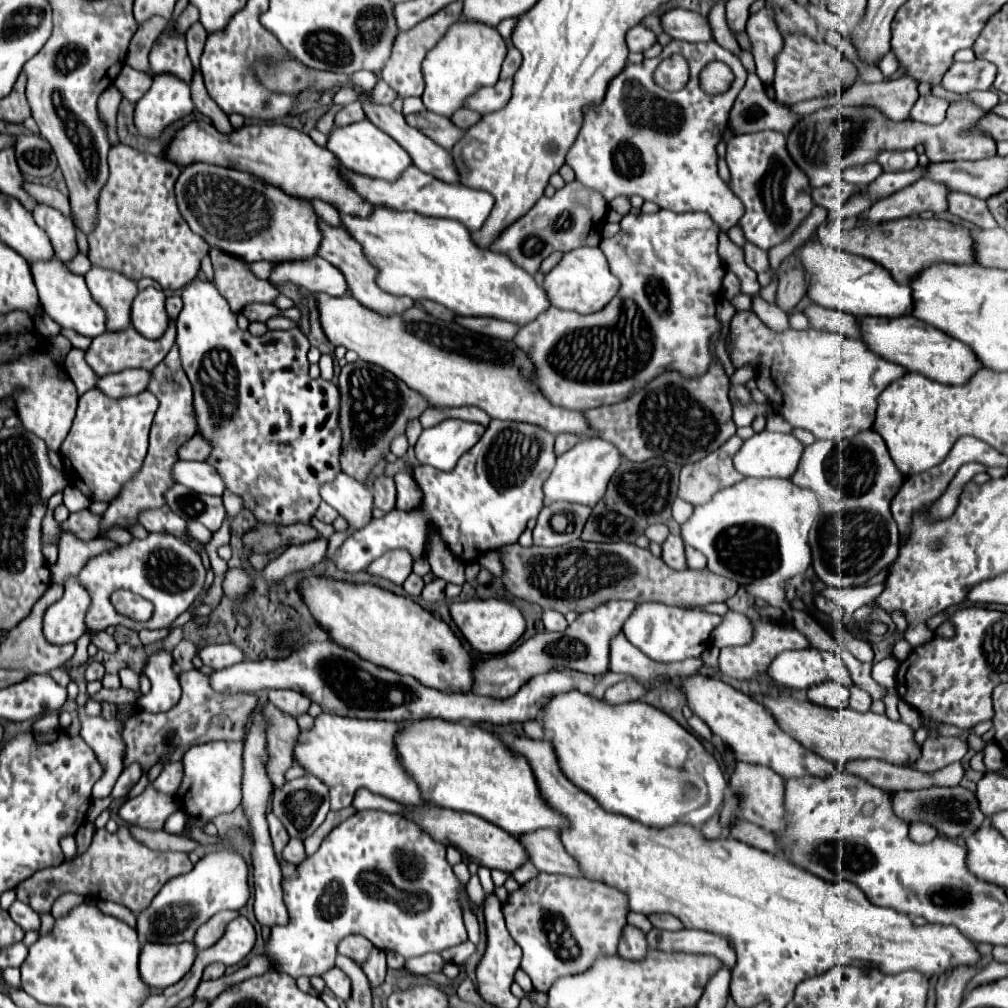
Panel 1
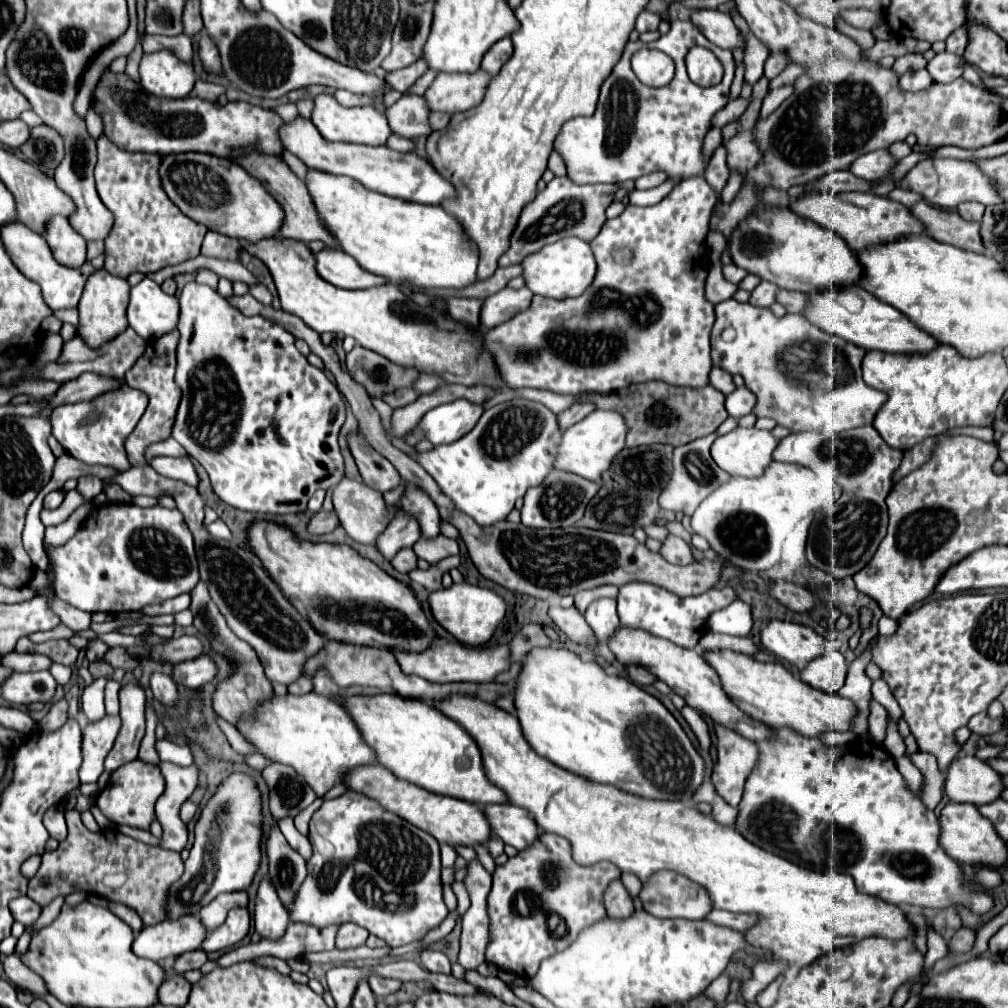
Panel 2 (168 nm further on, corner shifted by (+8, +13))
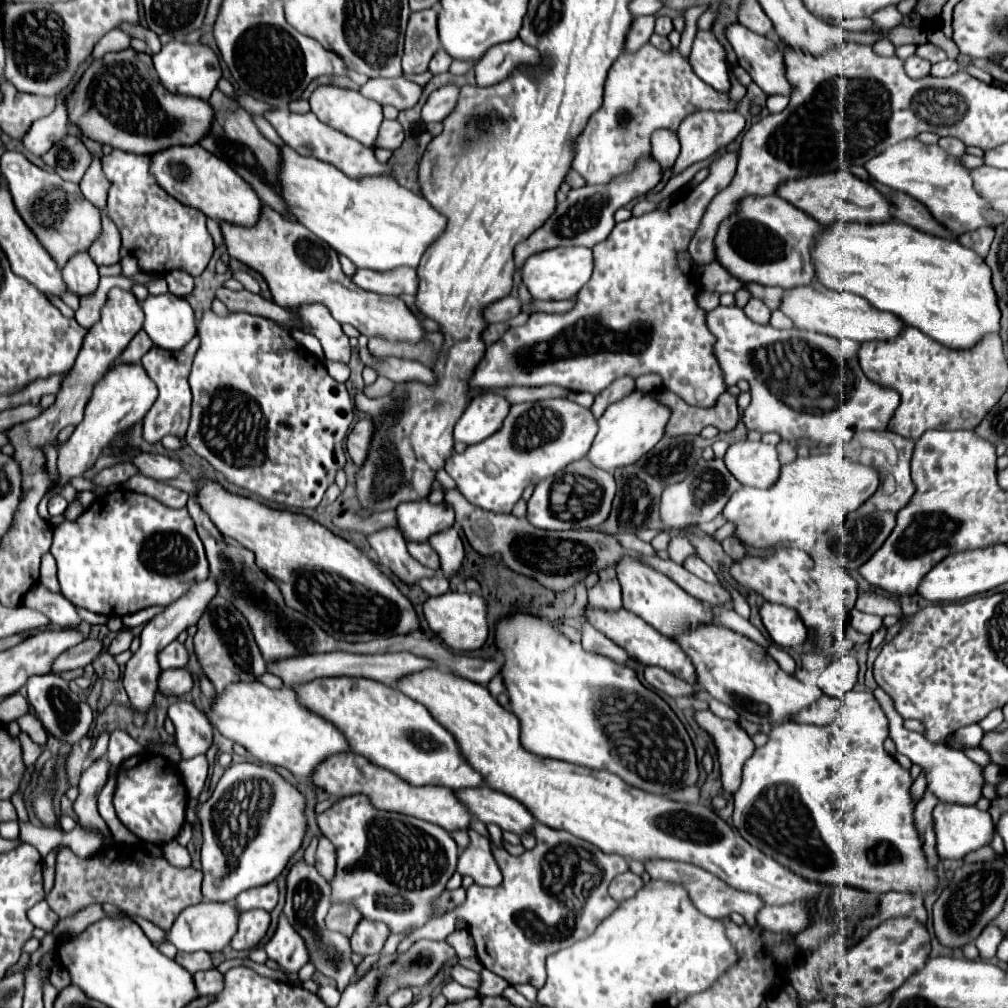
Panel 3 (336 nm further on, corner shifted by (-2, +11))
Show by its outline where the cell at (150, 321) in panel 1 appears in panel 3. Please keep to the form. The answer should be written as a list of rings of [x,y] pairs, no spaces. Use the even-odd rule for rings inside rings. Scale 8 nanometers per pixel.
[[[170,292],[148,296],[142,302],[144,332],[156,346],[166,350],[184,348],[196,334],[196,320],[190,304]]]

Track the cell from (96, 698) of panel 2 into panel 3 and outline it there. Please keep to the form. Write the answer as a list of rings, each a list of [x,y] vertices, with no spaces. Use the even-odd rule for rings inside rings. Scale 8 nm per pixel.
[[[108,730],[100,732],[100,736],[98,736],[98,740],[96,740],[96,744],[94,744],[92,756],[90,756],[90,758],[84,762],[84,768],[88,768],[92,760],[96,760],[96,758],[102,758],[102,756],[106,754],[106,748],[108,748],[108,738],[110,738],[110,732],[108,732]]]

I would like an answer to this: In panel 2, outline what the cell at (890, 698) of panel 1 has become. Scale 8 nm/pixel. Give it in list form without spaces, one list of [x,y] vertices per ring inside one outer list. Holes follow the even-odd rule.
[[[888,720],[888,734],[886,734],[886,740],[884,740],[882,744],[884,744],[884,748],[886,748],[886,750],[888,750],[888,752],[890,752],[894,758],[904,756],[906,746],[904,746],[902,736],[898,734],[898,726],[896,726],[896,722]]]

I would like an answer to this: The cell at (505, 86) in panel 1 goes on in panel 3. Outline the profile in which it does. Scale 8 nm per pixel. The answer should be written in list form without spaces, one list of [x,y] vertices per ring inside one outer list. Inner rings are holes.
[[[446,84],[446,86],[434,90],[422,108],[422,120],[426,124],[442,122],[456,108],[458,96],[460,96],[460,88],[456,84]]]

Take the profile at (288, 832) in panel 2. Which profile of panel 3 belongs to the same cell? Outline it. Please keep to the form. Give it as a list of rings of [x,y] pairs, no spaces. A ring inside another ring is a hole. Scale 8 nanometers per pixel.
[[[324,836],[318,842],[318,848],[316,848],[316,864],[314,866],[316,866],[318,874],[324,876],[326,880],[330,880],[330,876],[334,876],[334,846]]]

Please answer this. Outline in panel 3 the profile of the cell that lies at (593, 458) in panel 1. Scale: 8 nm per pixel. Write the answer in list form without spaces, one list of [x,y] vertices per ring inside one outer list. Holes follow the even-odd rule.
[[[632,392],[624,396],[620,402],[610,404],[610,408],[606,408],[606,412],[600,416],[598,434],[586,454],[586,460],[606,472],[614,472],[616,468],[634,464],[664,436],[664,426],[668,418],[670,412],[666,412],[666,408],[662,408],[662,404],[658,404],[650,394]]]

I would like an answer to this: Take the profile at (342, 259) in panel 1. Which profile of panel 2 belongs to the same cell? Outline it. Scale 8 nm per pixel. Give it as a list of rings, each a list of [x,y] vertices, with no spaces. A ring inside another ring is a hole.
[[[244,154],[244,158],[232,158],[232,160],[236,160],[236,164],[240,164],[248,174],[252,174],[268,190],[268,194],[272,194],[272,198],[276,198],[276,202],[280,202],[280,206],[284,210],[284,222],[282,222],[280,234],[284,238],[298,238],[298,240],[304,240],[304,242],[322,240],[330,248],[336,248],[336,240],[318,222],[316,208],[312,206],[312,198],[310,198],[304,182],[284,164],[284,160],[280,156]]]

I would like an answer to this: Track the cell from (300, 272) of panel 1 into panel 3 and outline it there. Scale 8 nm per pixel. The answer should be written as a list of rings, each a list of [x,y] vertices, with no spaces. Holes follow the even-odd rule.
[[[398,268],[398,272],[374,272],[374,270],[356,270],[354,276],[350,276],[352,284],[356,284],[362,290],[370,290],[376,294],[394,294],[394,296],[402,296],[402,294],[416,294],[418,292],[418,274],[414,268]]]

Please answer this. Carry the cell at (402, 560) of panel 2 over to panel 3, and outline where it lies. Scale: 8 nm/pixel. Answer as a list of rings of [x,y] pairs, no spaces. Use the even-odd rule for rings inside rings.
[[[408,544],[408,552],[414,560],[418,560],[422,566],[426,568],[432,568],[432,570],[438,570],[440,568],[440,562],[438,562],[438,556],[436,552],[430,548],[430,544]]]

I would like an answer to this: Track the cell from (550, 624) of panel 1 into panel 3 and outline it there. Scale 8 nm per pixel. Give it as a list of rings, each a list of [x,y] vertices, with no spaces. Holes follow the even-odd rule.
[[[584,616],[580,618],[580,624],[582,624],[582,648],[586,652],[602,654],[618,664],[624,664],[628,660],[628,654],[622,648],[618,648],[610,638],[606,638],[602,632],[598,632]]]

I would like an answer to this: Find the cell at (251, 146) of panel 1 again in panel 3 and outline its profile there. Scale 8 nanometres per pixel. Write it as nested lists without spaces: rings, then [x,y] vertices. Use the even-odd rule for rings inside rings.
[[[132,48],[124,52],[110,52],[98,62],[90,62],[84,70],[80,82],[70,94],[70,120],[80,126],[80,130],[102,144],[110,144],[112,148],[120,148],[124,152],[134,154],[156,154],[160,150],[172,146],[192,146],[200,144],[212,130],[214,108],[210,102],[190,98],[190,96],[174,96],[158,84],[158,76],[152,66],[150,54],[136,54]]]

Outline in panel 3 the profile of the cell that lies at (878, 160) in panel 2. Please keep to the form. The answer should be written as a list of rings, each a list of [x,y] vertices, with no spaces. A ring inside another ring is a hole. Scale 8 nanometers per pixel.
[[[910,138],[910,140],[890,146],[886,152],[870,158],[864,164],[864,168],[868,170],[868,174],[874,180],[878,180],[898,192],[914,196],[918,202],[930,206],[930,212],[934,212],[936,220],[942,220],[942,224],[946,224],[946,228],[950,228],[956,234],[980,228],[986,224],[986,220],[992,222],[994,226],[1004,220],[1002,214],[986,208],[986,200],[976,196],[968,168],[964,168],[958,162],[958,158],[944,152],[938,144],[926,146],[926,144],[918,142],[916,138]]]

